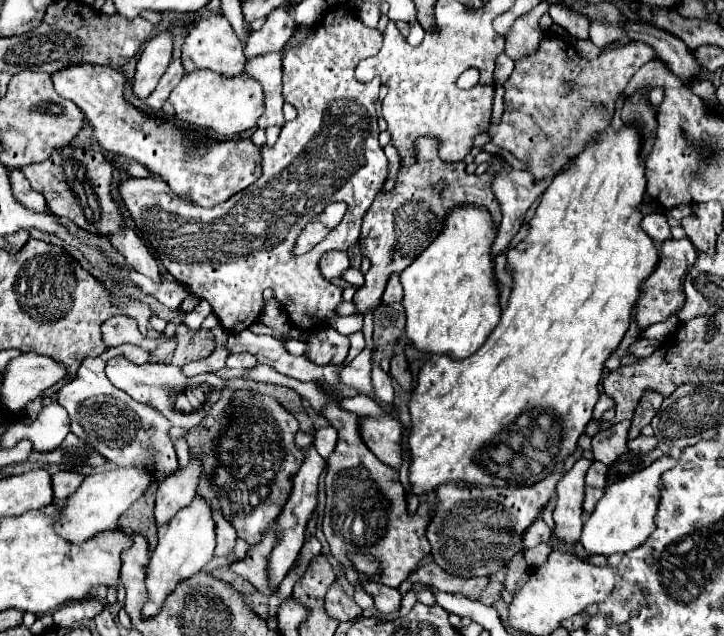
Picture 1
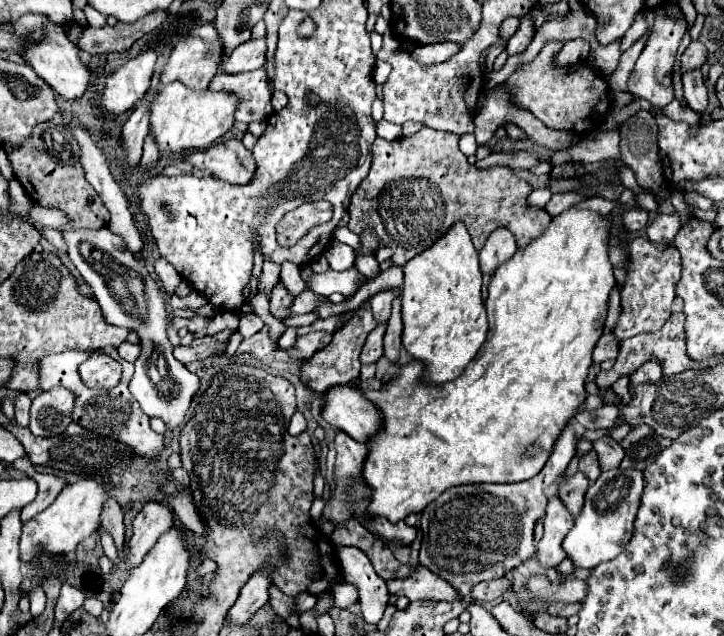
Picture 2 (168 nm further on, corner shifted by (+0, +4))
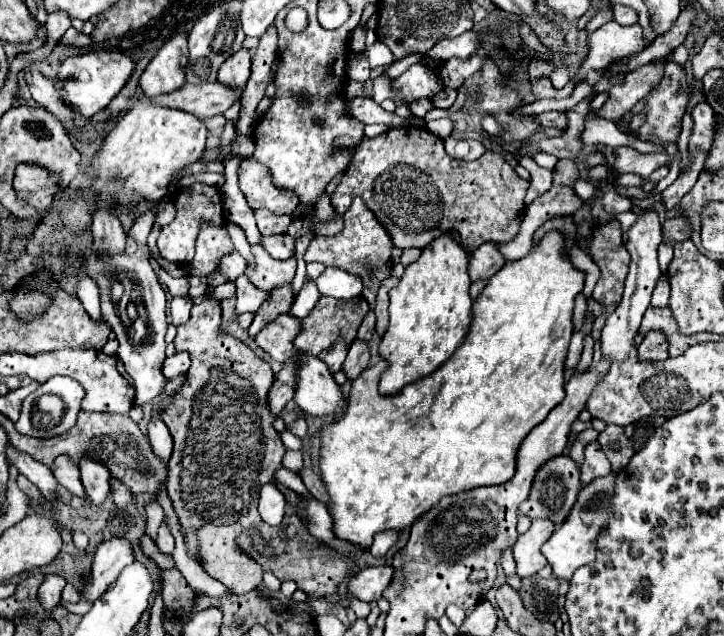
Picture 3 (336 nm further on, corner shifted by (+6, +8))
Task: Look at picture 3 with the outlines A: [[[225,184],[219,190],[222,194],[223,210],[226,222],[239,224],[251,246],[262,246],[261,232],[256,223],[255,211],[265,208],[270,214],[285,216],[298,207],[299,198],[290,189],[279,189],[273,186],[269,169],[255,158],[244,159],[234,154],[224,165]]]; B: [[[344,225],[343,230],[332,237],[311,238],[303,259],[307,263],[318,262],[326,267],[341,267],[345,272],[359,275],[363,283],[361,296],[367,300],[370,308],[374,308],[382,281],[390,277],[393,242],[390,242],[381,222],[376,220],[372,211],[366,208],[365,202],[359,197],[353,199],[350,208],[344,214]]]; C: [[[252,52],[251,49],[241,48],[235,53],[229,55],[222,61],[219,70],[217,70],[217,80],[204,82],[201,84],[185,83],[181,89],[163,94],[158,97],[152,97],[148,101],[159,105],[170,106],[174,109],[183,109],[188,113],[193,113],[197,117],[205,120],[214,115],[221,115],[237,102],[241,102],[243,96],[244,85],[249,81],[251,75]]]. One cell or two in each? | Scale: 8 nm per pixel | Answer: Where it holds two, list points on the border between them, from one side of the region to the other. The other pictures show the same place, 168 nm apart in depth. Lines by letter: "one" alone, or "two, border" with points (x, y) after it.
A: two, border (242, 158), (237, 164), (238, 187), (254, 211)
B: one
C: two, border (217, 80), (230, 86), (243, 88)

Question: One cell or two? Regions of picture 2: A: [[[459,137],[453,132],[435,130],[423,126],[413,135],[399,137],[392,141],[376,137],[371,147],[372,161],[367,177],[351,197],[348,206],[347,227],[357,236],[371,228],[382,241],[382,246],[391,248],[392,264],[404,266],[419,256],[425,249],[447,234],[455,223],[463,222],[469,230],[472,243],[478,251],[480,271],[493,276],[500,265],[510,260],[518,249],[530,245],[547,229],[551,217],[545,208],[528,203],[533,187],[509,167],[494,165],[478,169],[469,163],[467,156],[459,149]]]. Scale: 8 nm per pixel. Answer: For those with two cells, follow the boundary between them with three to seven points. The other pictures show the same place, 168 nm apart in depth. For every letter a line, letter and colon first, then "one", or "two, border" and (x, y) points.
A: two, border (518, 248), (513, 235), (506, 228), (501, 227), (497, 228), (486, 239), (479, 252)

